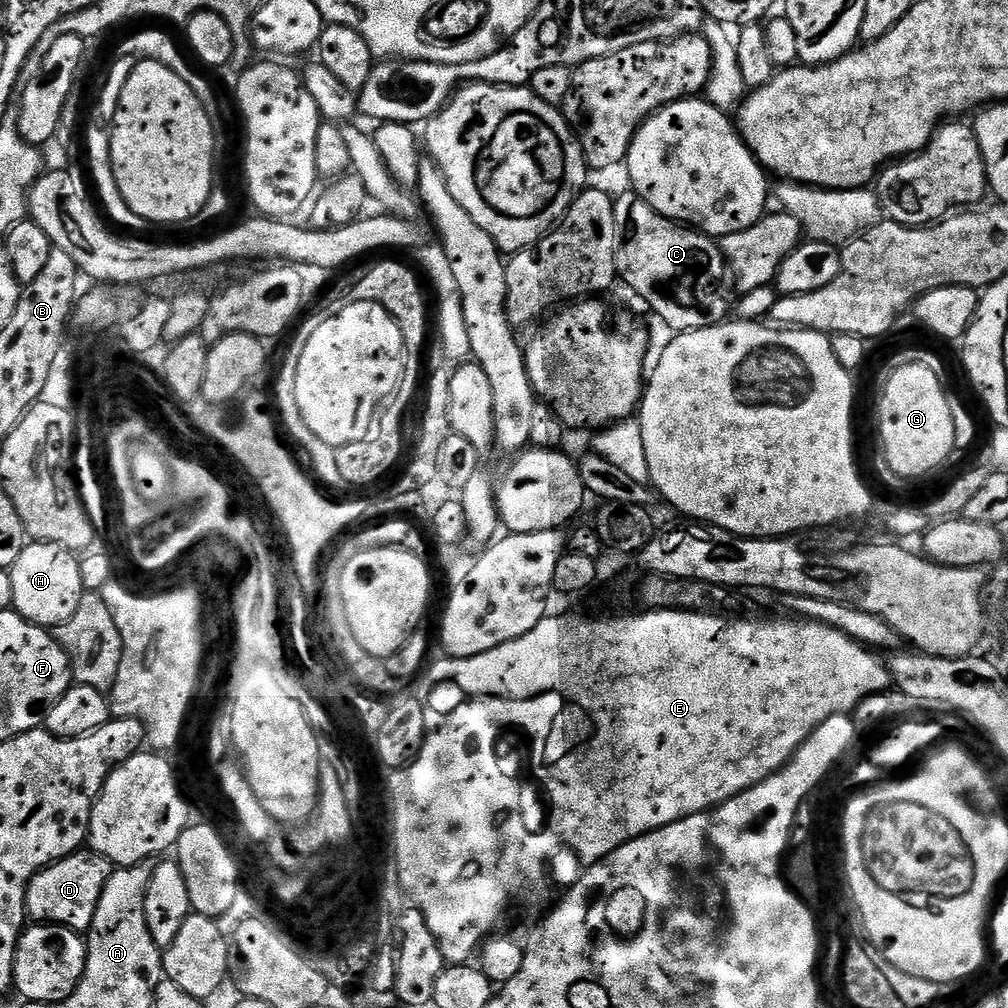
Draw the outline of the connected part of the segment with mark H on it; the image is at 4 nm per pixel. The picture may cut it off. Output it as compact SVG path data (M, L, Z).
M50 542L25 543L22 554L12 563L10 583L14 585L12 608L22 618L41 626L66 622L78 610L78 602L82 602L85 594L77 553Z

